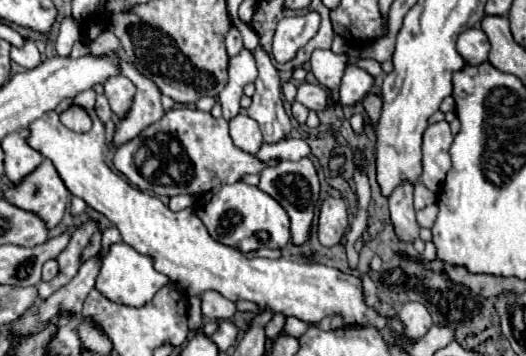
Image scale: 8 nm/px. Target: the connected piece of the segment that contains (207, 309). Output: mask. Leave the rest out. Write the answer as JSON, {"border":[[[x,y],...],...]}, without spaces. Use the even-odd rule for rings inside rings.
{"border":[[[203,292],[201,312],[209,320],[229,320],[235,314],[235,304],[227,298],[219,296],[219,292]]]}

